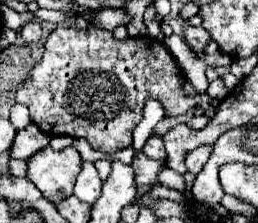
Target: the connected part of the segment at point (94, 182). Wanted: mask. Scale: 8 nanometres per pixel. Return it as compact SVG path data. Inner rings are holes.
M83 163L81 167L81 173L77 175L77 183L75 183L75 195L77 199L85 201L85 203L95 203L101 195L101 179L97 177L97 169L93 163Z

